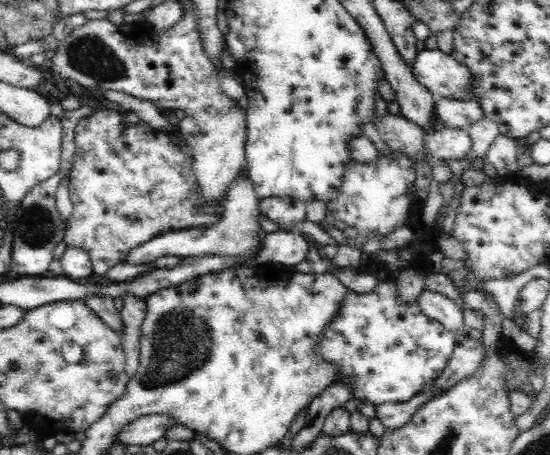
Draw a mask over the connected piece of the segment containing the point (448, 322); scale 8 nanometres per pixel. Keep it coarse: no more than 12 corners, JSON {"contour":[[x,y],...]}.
{"contour":[[433,291],[419,293],[415,306],[453,335],[468,333],[463,311]]}

